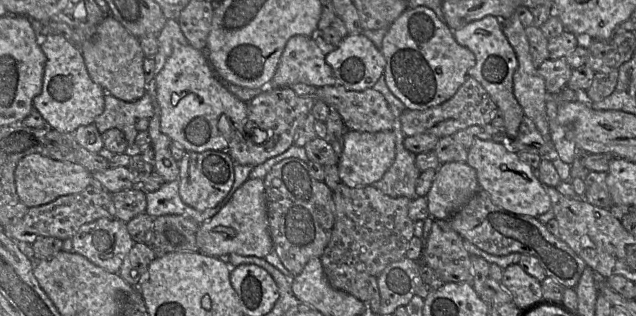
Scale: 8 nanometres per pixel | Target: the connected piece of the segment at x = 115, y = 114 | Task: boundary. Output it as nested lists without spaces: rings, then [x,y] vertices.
[[[146,92],[136,101],[123,101],[109,93],[104,95],[105,106],[94,125],[102,134],[108,129],[121,130],[128,142],[127,153],[140,152],[135,148],[135,138],[138,134],[136,123],[141,118],[151,118],[154,115],[154,106],[150,95]]]

